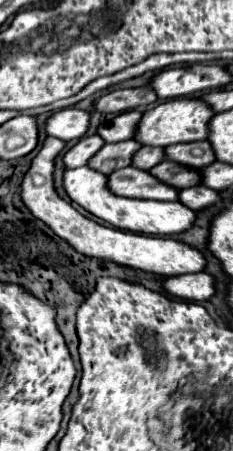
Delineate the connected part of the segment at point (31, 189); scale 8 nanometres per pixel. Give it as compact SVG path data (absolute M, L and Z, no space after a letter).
M48 137L46 143L42 145L40 153L32 159L32 165L22 181L22 201L32 211L32 215L38 217L40 221L44 221L60 239L66 239L76 251L80 251L88 257L114 261L114 263L120 263L120 265L126 265L132 269L142 269L142 271L150 271L150 273L158 273L158 275L166 275L166 277L200 273L206 269L208 261L206 261L204 253L188 243L182 243L178 239L168 239L168 237L150 237L150 235L120 231L114 227L100 225L100 223L84 217L80 211L76 211L54 189L56 157L60 157L64 151L66 151L64 141Z

